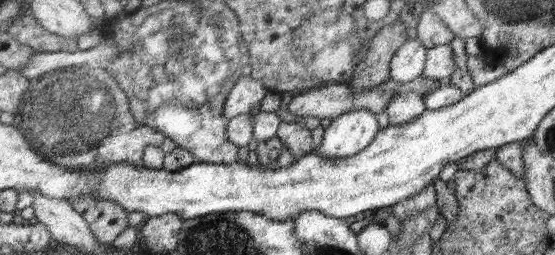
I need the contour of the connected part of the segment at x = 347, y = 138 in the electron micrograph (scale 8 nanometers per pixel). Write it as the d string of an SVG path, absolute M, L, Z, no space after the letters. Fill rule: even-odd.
M354 109L325 123L320 147L314 152L324 157L352 158L370 146L379 133L374 111Z

